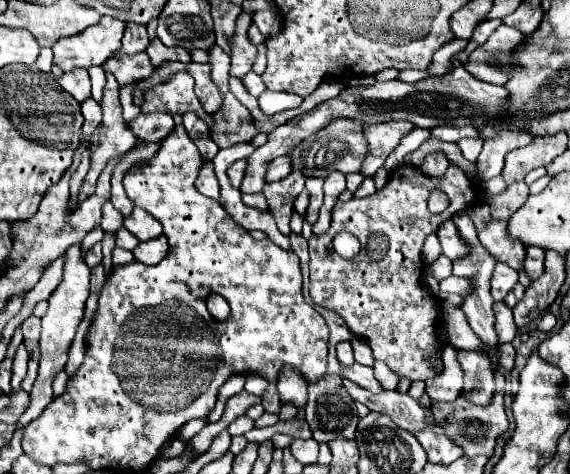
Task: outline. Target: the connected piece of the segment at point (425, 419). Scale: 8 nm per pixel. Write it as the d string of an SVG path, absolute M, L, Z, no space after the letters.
M343 380L343 384L355 402L365 404L373 412L387 414L399 428L415 432L415 430L425 428L425 424L435 424L431 408L423 410L419 402L411 398L409 394L399 394L397 390L385 390L379 394L371 394L349 380Z

